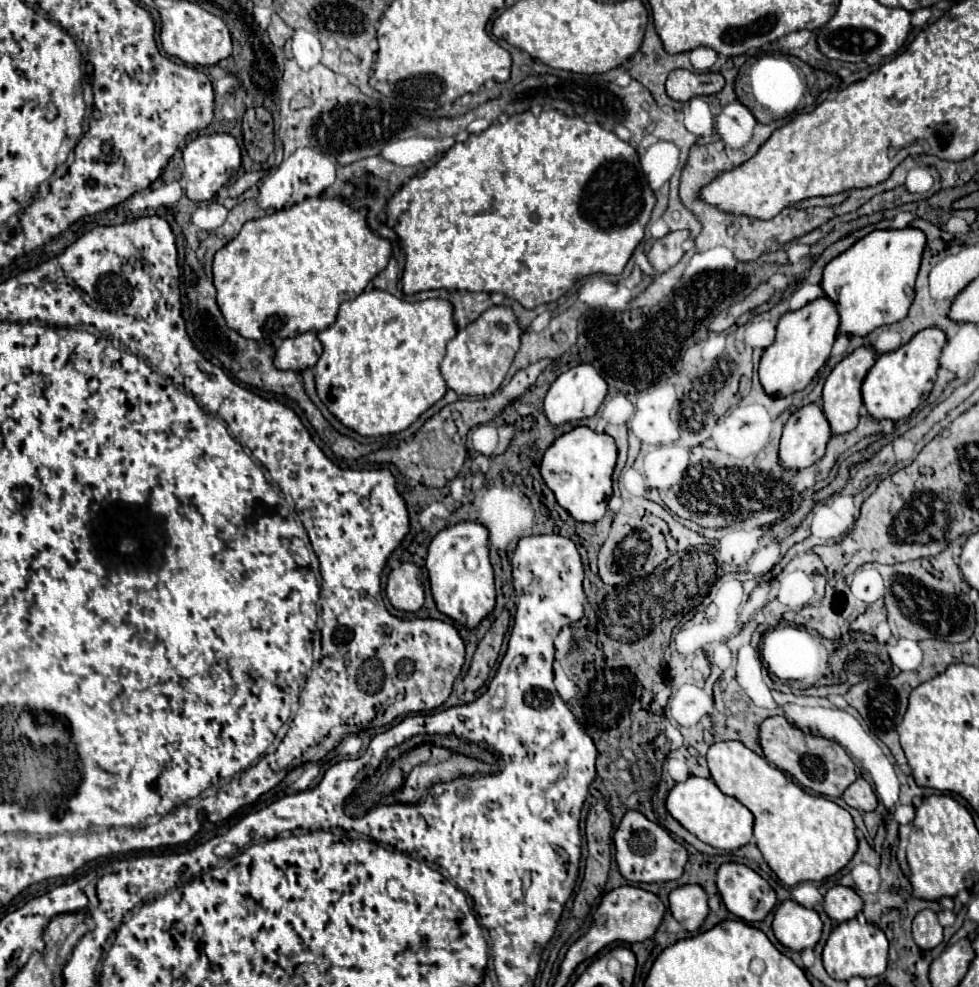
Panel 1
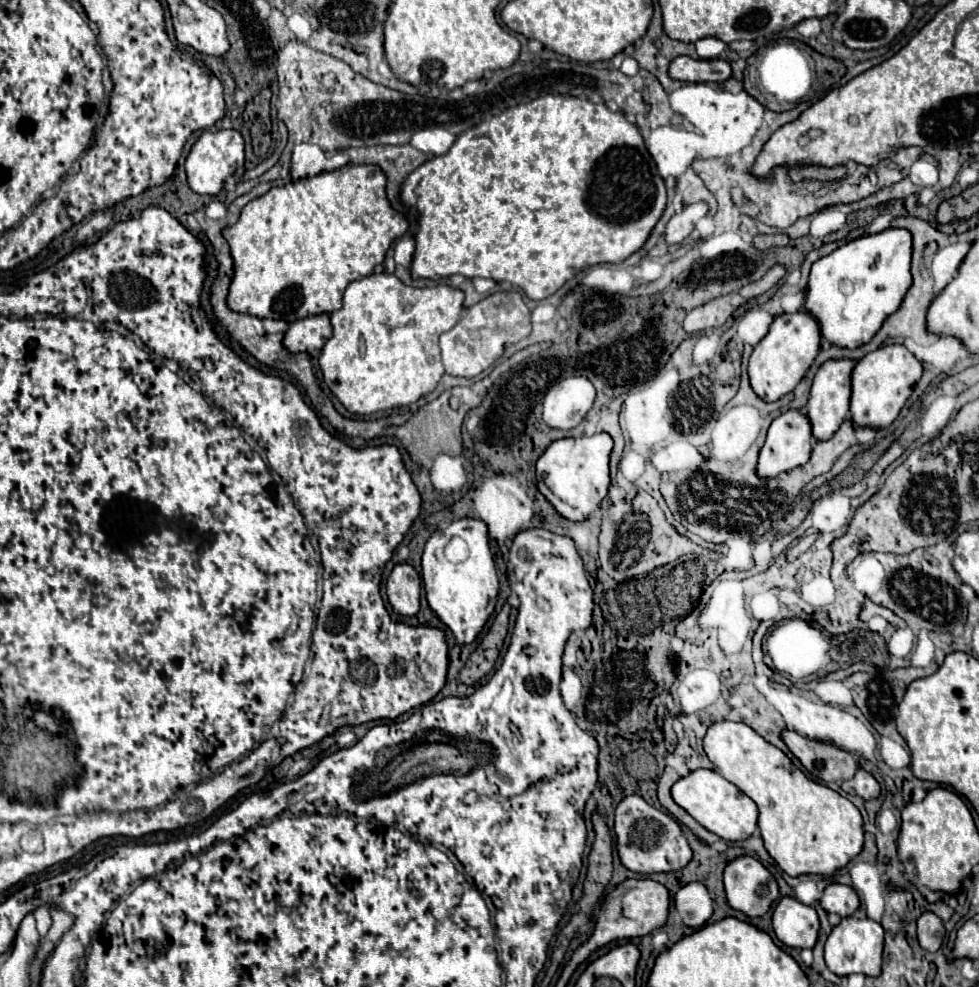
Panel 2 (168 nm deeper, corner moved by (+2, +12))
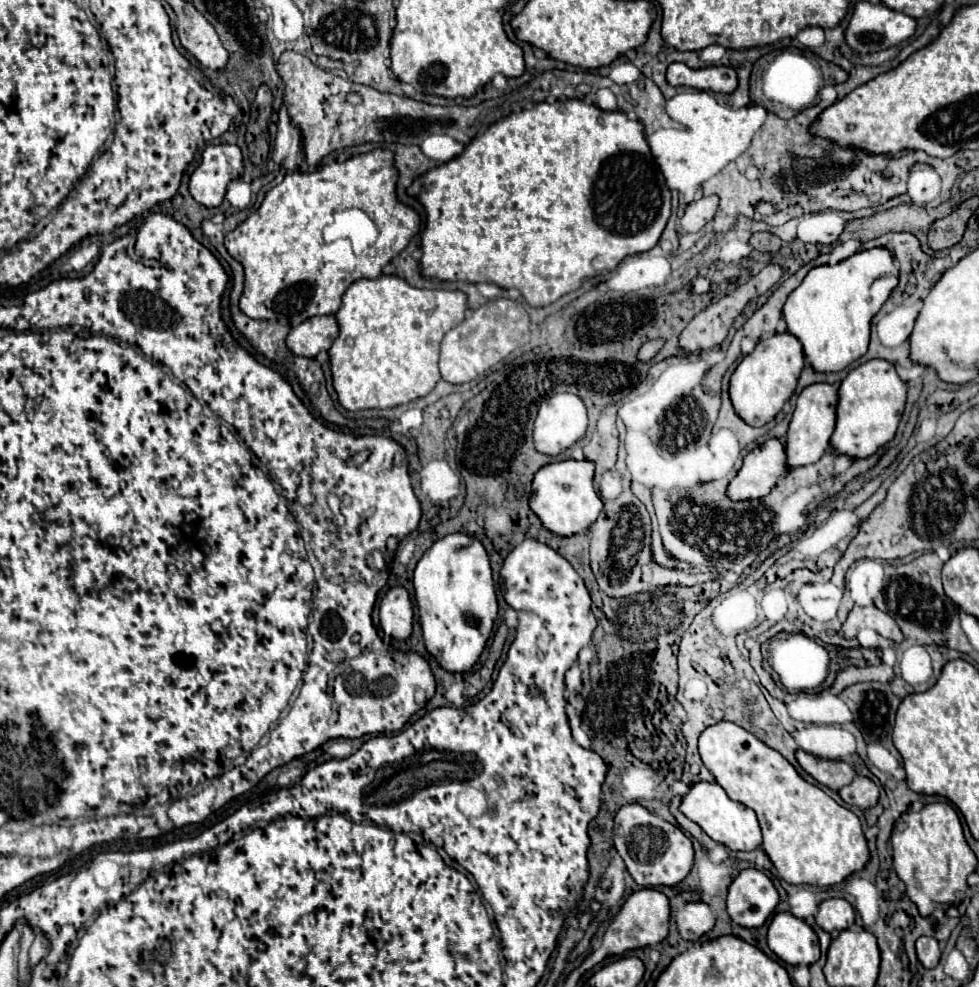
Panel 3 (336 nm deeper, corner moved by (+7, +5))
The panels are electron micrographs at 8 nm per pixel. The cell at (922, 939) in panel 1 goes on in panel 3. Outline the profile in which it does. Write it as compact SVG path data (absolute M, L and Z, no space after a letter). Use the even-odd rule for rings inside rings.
M923 936L917 940L917 958L925 968L935 968L941 958L941 948L935 938Z

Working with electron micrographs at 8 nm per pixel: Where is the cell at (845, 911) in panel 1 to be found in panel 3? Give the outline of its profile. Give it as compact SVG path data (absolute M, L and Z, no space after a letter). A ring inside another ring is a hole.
M829 898L829 900L821 902L815 920L817 920L817 926L823 928L825 932L847 930L855 922L855 912L847 900Z

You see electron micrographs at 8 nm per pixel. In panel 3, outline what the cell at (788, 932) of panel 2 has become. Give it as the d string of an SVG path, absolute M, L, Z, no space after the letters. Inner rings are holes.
M789 912L775 914L775 918L769 924L767 940L769 940L771 952L775 952L785 964L791 964L791 966L811 966L813 962L819 960L819 940L817 940L817 934L811 930L811 926L807 926L803 920L797 920Z

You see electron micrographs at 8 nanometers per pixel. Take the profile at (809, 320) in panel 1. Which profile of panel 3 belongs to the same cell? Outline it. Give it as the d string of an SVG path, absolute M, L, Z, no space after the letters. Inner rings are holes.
M789 332L761 340L755 346L755 350L741 360L741 364L735 368L729 380L729 396L735 414L749 426L765 426L767 422L771 422L795 392L803 366L803 348L799 340Z

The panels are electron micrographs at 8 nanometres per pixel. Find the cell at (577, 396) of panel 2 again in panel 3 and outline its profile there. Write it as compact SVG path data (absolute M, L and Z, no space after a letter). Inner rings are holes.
M555 394L539 406L533 442L541 454L557 456L585 436L587 410L579 396Z

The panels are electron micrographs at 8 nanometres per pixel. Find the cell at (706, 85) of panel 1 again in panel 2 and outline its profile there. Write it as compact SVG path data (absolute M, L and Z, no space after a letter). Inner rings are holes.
M676 57L670 63L670 77L676 81L690 83L722 83L732 75L732 69L722 59L692 59L692 57Z

